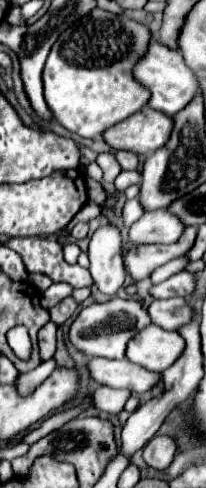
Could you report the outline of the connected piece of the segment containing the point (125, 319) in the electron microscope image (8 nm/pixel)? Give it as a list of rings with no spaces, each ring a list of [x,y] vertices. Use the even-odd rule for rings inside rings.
[[[112,298],[108,302],[94,302],[86,308],[80,310],[80,314],[76,316],[76,320],[70,326],[68,332],[68,340],[72,342],[72,346],[86,354],[86,356],[102,356],[102,358],[112,358],[112,360],[124,360],[124,352],[126,352],[126,344],[128,340],[144,326],[148,326],[150,316],[148,312],[130,298]],[[114,320],[118,320],[118,324],[122,324],[122,330],[114,330]]]

